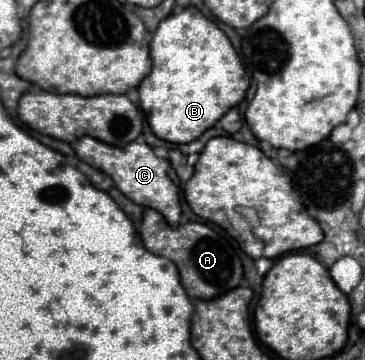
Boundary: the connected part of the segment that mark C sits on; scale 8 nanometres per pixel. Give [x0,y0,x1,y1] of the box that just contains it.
[76,136,180,228]

